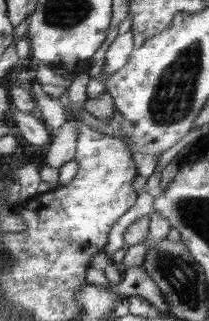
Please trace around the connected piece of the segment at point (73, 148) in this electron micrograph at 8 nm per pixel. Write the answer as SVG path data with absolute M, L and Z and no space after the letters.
M66 121L66 124L60 129L60 132L53 136L53 140L48 146L46 156L46 166L62 168L65 164L76 159L78 144L77 124Z

